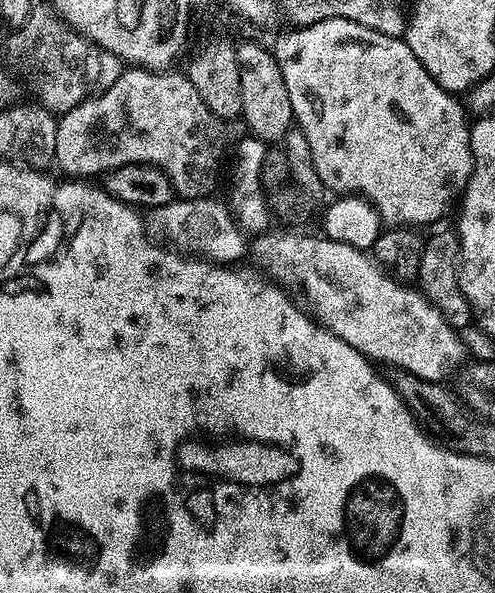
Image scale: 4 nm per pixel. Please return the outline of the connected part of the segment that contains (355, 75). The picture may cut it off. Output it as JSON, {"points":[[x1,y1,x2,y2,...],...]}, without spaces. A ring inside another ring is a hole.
{"points":[[323,19,317,23,300,25,286,35,276,39,274,54,278,61,278,69,282,69,282,77,286,77,286,93,290,93,290,105,295,126,306,133,310,141,310,153,314,153,314,169,322,180,325,188,334,193,351,193,353,196,363,196,375,207,379,218,388,225,421,225,420,223,436,223,463,196,468,179,472,176,472,153,469,140,466,138,466,123,464,115,466,107,460,103,453,92,442,89,430,73,414,57,414,53,404,42,403,38,395,39,389,35,378,33,366,25,358,25,345,19]]}

